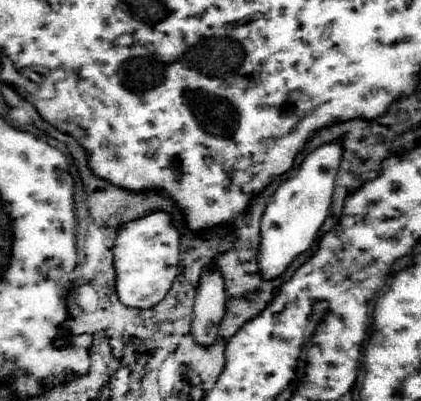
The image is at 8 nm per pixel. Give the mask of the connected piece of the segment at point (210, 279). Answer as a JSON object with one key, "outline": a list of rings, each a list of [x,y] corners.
{"outline":[[[212,269],[204,271],[202,281],[194,299],[194,321],[192,321],[192,337],[202,347],[210,347],[218,337],[218,325],[224,317],[224,279],[222,273]]]}

